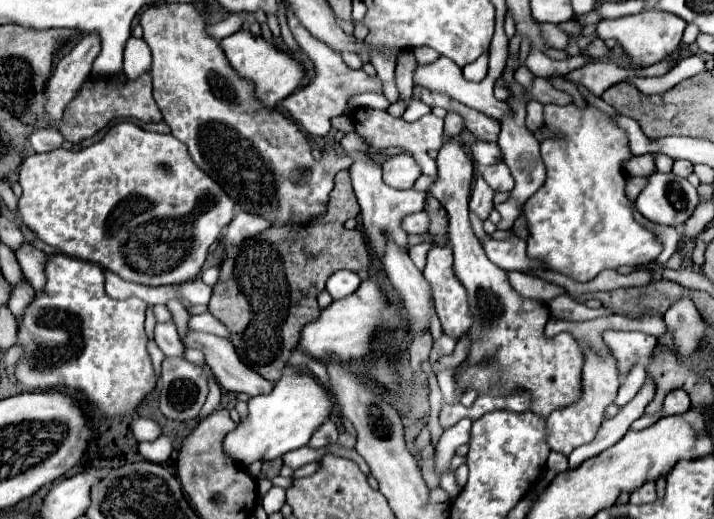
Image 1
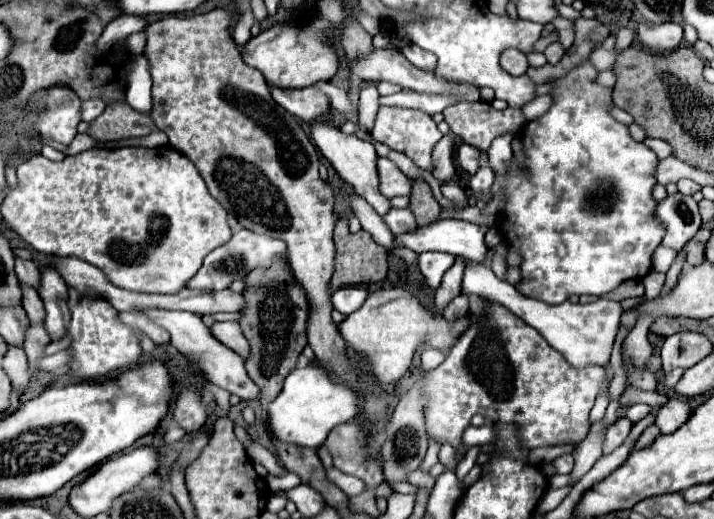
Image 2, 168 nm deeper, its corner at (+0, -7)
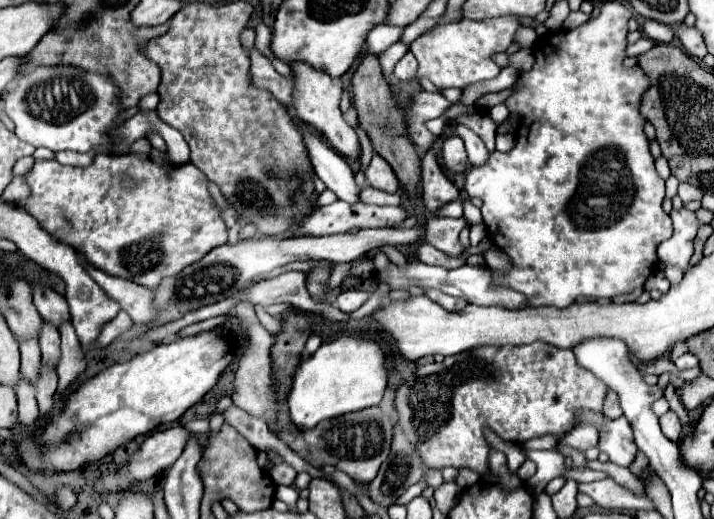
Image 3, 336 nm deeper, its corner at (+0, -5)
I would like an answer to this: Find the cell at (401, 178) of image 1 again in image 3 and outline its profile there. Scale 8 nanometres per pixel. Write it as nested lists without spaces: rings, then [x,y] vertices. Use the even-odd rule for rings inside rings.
[[[380,155],[372,157],[372,161],[366,169],[366,179],[374,189],[380,189],[386,193],[398,193],[398,189],[400,189],[398,177],[394,175],[392,167]]]

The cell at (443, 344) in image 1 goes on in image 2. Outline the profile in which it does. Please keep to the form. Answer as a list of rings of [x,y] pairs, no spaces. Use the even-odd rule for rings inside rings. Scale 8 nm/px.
[[[458,295],[444,309],[440,309],[440,313],[442,313],[442,317],[454,321],[454,319],[458,319],[458,317],[468,313],[468,299],[464,295]]]

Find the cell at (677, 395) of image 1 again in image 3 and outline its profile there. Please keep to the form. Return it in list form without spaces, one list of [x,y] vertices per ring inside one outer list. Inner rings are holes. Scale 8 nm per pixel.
[[[668,411],[666,415],[660,417],[660,427],[662,427],[662,433],[670,439],[670,441],[678,441],[680,439],[680,433],[682,433],[682,423],[678,419],[678,415],[674,411]]]

